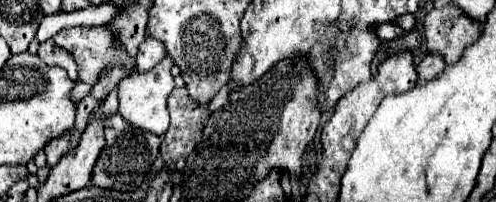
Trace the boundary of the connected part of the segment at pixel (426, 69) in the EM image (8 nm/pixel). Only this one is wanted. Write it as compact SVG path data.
M428 53L428 55L422 59L422 63L416 67L416 73L418 73L420 83L426 83L426 81L438 77L438 73L442 73L444 67L446 67L446 63L444 63L444 57L442 57L442 55L438 55L438 53L432 55L432 53Z

